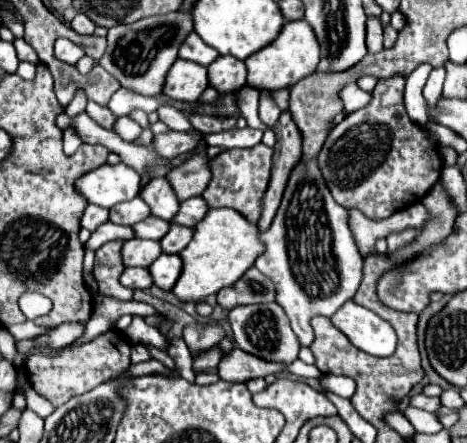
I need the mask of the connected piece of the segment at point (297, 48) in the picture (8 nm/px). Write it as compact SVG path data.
M289 21L283 25L283 31L279 33L279 39L271 43L271 47L263 47L259 55L251 55L251 59L245 59L247 65L247 85L255 89L283 89L291 87L297 81L309 77L319 63L319 43L315 39L315 33L307 21Z

